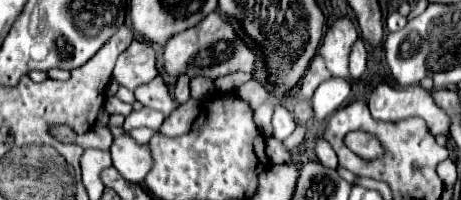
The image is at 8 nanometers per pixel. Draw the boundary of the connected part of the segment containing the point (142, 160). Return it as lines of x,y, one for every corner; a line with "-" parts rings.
127,134
113,140
111,158
113,158
113,166
117,168
117,172
127,182
135,182
135,184
143,182
143,178
145,178
145,174
149,172
149,166
151,166
147,144
139,146

